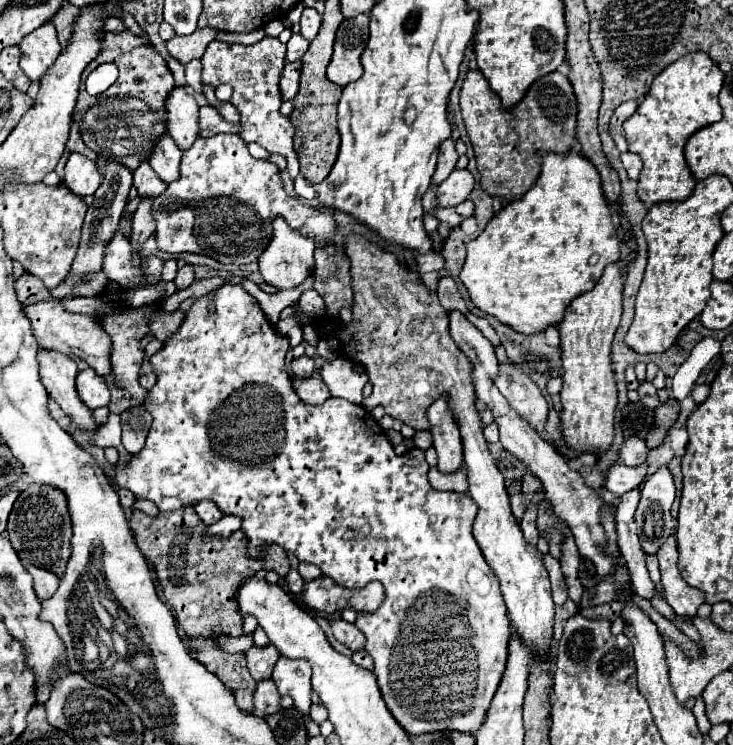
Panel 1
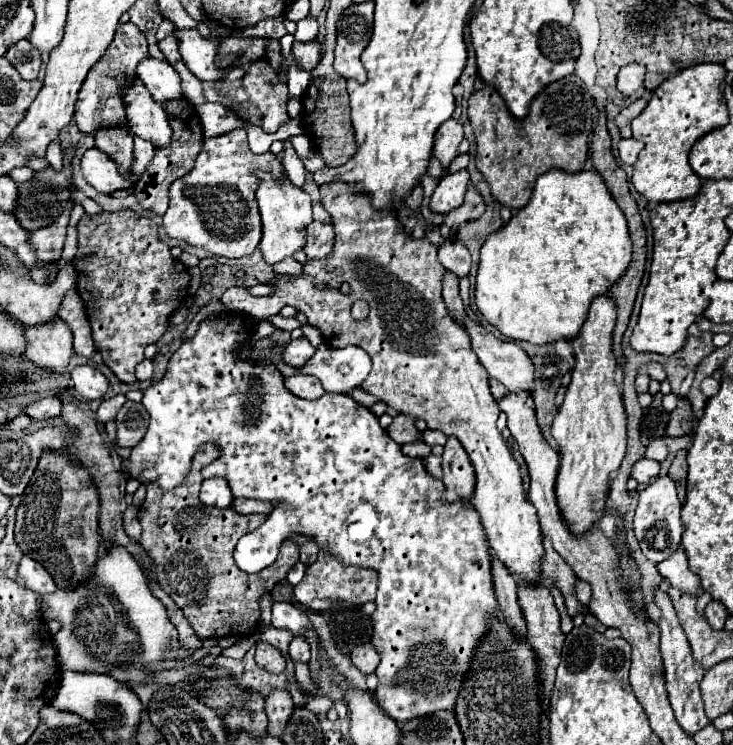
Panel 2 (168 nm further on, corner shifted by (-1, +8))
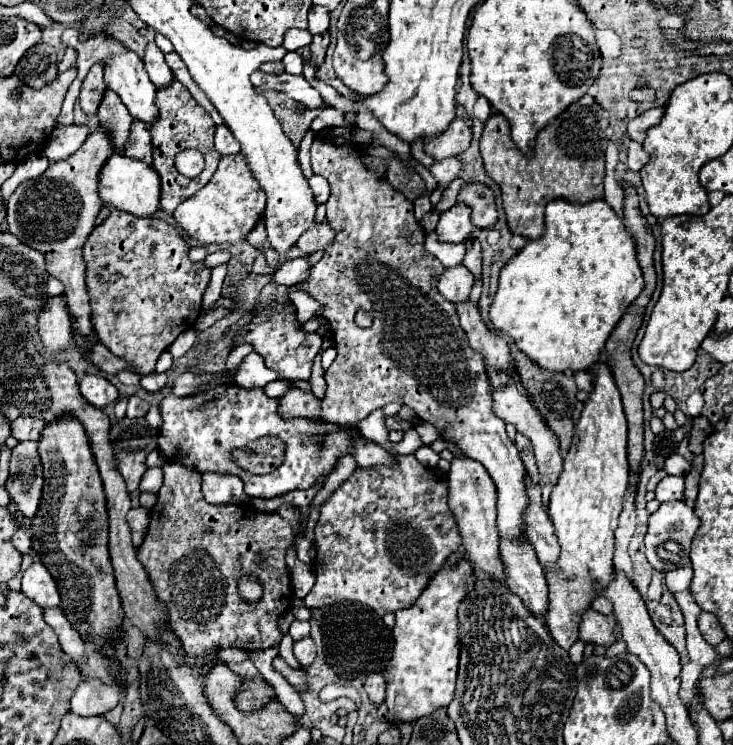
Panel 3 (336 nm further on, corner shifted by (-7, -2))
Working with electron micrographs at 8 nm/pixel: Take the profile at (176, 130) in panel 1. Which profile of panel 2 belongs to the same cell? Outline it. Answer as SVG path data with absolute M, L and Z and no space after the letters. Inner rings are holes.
M146 57L144 61L138 63L136 73L144 81L146 89L152 93L156 103L164 105L168 101L182 99L180 77L178 77L178 73L172 69L172 65L168 61Z

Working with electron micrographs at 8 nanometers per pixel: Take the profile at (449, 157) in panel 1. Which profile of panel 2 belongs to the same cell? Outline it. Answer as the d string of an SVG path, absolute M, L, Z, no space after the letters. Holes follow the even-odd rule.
M448 119L446 123L442 123L438 127L438 133L434 137L432 155L438 157L444 167L448 167L452 163L452 159L458 155L458 145L462 139L464 139L462 123L456 119Z

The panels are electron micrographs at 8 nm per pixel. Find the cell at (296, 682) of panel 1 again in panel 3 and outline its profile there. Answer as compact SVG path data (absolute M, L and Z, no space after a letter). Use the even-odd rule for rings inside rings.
M312 637L296 641L294 643L294 655L296 655L296 659L300 661L302 667L308 667L316 659L316 645L314 645Z

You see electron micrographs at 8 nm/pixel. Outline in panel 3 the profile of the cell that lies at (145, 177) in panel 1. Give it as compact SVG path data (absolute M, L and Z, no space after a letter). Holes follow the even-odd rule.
M140 121L132 123L132 135L124 147L124 155L152 165L152 137L144 123Z

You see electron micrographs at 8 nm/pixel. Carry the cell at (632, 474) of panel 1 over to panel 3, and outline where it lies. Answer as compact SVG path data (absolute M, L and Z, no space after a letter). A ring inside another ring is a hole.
M666 475L654 489L654 495L660 503L664 501L678 501L684 499L684 477Z

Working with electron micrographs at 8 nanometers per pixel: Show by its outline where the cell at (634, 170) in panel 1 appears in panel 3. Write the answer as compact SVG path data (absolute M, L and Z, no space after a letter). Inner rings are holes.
M632 141L628 147L628 167L632 171L640 171L648 163L648 159L650 159L650 155L642 149L642 145Z

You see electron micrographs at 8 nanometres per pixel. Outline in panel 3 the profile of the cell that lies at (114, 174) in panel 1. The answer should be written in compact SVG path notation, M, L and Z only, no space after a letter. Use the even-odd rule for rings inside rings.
M108 89L104 93L104 99L102 99L96 115L100 119L100 127L108 135L110 143L114 145L114 149L122 151L124 143L128 141L130 127L132 127L134 119L128 113L128 109L124 107L124 103L120 103L120 97L114 91Z

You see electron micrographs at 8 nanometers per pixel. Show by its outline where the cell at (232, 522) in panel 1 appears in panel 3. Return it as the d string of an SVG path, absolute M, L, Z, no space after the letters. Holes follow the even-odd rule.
M345 455L340 459L338 465L334 468L334 471L332 471L324 485L322 485L320 493L312 499L308 511L320 509L320 505L324 504L324 501L326 501L326 499L328 499L328 497L330 497L330 495L332 495L332 493L351 476L355 469L356 462L353 457L350 457L350 455Z

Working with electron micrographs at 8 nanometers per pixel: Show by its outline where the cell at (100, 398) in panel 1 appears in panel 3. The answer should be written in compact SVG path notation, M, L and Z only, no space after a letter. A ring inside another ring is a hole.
M84 375L80 381L80 393L94 407L106 407L118 399L118 389L100 375Z

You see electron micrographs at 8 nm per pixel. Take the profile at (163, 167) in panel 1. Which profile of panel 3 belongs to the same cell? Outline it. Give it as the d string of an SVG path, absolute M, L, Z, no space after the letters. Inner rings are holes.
M68 27L62 33L62 43L66 47L74 47L78 51L77 69L78 75L71 83L68 93L62 105L60 115L57 118L57 127L65 127L73 124L74 105L79 97L82 81L86 75L86 65L94 65L98 61L104 63L104 81L108 85L108 89L116 91L116 95L120 97L120 101L128 107L128 113L134 119L140 119L146 127L152 127L152 123L156 123L158 119L158 107L156 107L156 87L154 83L148 79L148 73L144 71L144 63L138 59L138 55L134 51L128 51L120 41L116 41L110 35L96 35L92 39L86 41L78 41L78 33L76 29Z

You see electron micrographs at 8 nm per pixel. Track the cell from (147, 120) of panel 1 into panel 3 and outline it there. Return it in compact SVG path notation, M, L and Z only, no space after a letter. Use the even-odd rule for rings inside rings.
M94 63L92 69L88 71L86 79L82 81L82 91L80 91L80 107L86 115L94 115L100 107L100 99L104 97L106 83L104 83L104 65Z

